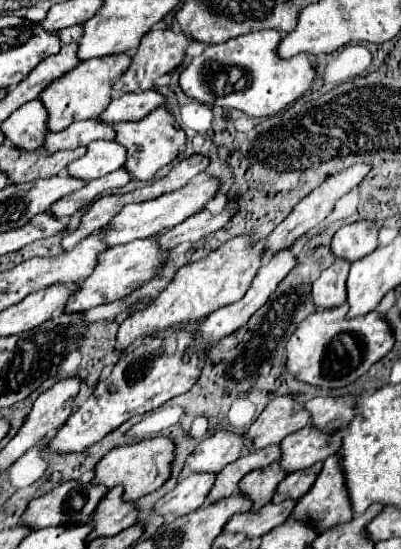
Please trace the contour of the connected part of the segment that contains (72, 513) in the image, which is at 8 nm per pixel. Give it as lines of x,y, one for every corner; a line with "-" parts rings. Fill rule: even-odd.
76,480
58,484
52,492
32,500
22,516
22,524
34,526
34,528
48,528
48,526
64,526
64,524
82,524
90,518
94,508
100,504
102,496
106,496
108,488
102,488
102,484
80,484

